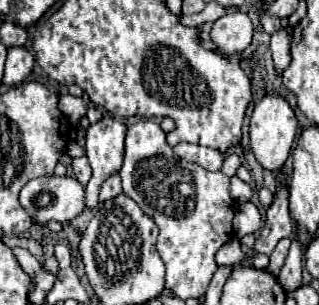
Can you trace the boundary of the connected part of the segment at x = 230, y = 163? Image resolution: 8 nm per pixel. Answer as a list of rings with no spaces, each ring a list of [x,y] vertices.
[[[231,154],[229,158],[225,158],[225,162],[223,162],[223,168],[221,168],[221,172],[223,172],[225,176],[235,176],[235,172],[237,172],[239,164],[241,164],[239,156],[237,156],[237,154]]]

